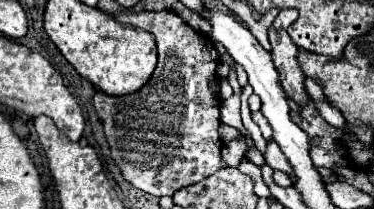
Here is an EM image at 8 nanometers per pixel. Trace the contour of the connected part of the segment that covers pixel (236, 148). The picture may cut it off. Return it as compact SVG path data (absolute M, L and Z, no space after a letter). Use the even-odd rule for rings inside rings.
M238 135L236 139L232 139L230 143L224 145L222 149L222 159L230 165L230 167L236 167L240 163L240 159L244 157L244 151L246 151L246 135Z

